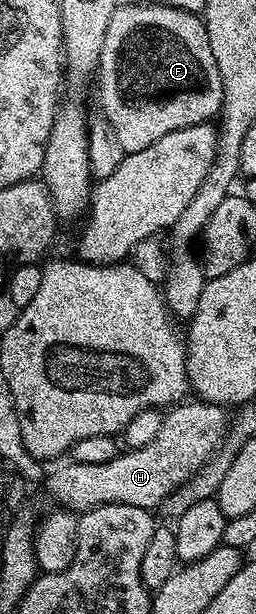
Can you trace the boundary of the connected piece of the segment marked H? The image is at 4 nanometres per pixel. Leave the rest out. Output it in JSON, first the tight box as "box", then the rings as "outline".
{"box":[47,399,230,511],"outline":[[[199,399],[176,403],[164,413],[158,436],[146,447],[121,452],[110,463],[67,463],[47,474],[48,493],[57,506],[69,511],[93,509],[95,505],[129,505],[156,511],[175,489],[180,489],[213,453],[221,447],[229,430],[230,417],[225,406]]]}

